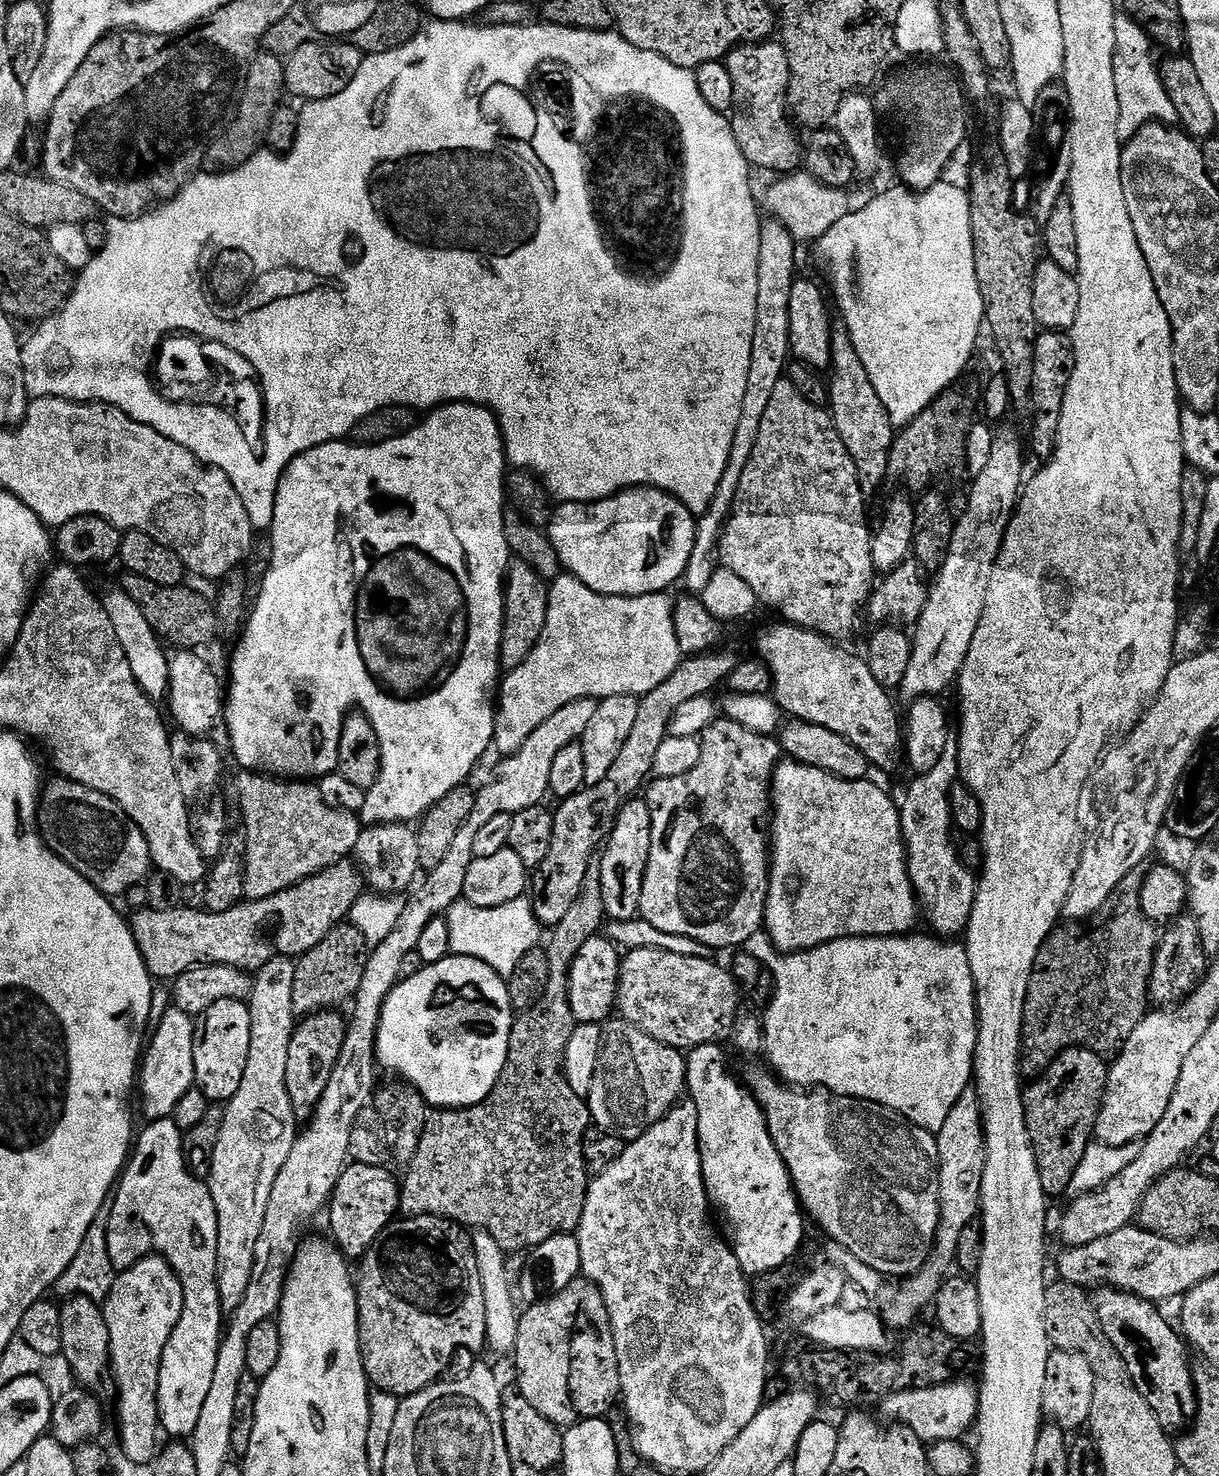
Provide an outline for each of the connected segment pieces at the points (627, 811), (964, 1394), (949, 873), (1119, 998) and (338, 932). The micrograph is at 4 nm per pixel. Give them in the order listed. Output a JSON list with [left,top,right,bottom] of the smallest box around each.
[[599,798,650,921],[882,1378,980,1445],[898,738,978,938],[1022,871,1158,1073],[294,923,370,1018]]

